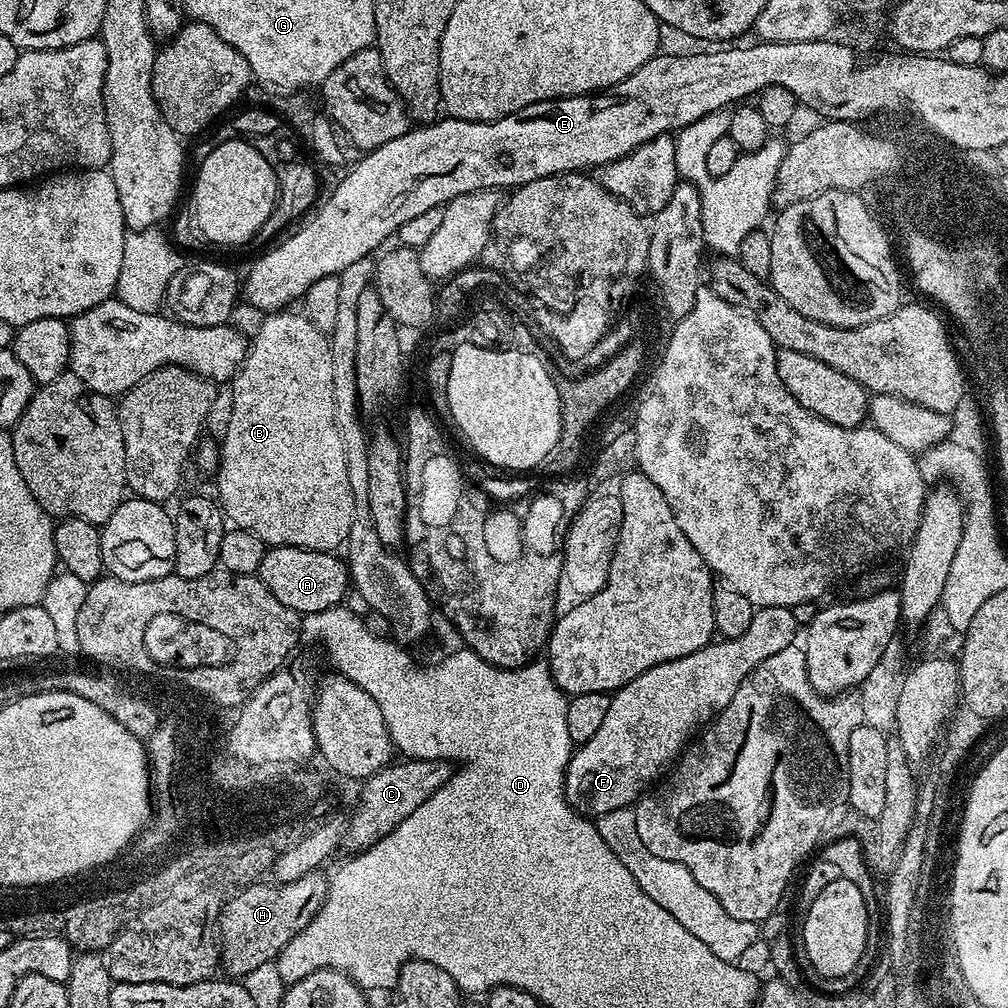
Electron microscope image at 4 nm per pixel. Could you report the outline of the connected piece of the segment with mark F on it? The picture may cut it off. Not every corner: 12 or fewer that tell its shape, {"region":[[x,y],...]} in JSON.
{"region":[[793,609],[611,693],[570,758],[568,805],[635,805],[766,658]]}

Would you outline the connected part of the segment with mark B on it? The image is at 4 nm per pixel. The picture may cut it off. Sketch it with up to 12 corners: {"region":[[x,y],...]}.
{"region":[[263,317],[218,503],[266,546],[336,552],[358,497],[330,340]]}

